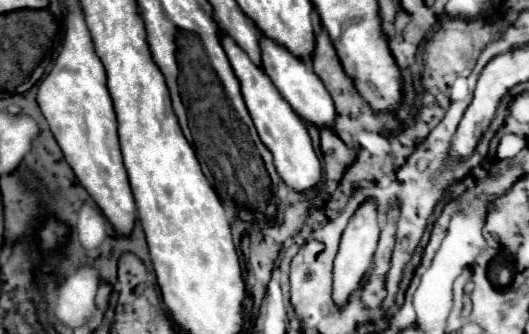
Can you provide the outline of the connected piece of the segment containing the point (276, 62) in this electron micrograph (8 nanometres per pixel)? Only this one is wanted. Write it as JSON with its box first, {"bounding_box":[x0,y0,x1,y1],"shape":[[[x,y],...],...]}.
{"bounding_box":[260,34,336,126],"shape":[[[260,34],[260,50],[262,50],[262,68],[264,68],[264,72],[272,78],[274,86],[288,100],[288,104],[296,110],[296,114],[302,116],[302,120],[312,122],[316,126],[332,126],[334,116],[336,116],[334,102],[332,102],[328,90],[324,88],[322,80],[316,76],[311,59],[301,59],[294,56],[282,44],[274,42],[272,38],[268,38],[264,34]]]}

